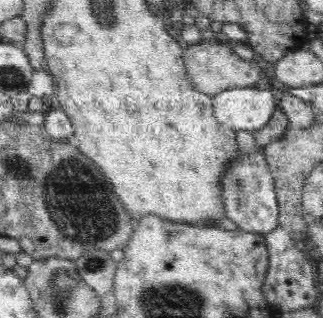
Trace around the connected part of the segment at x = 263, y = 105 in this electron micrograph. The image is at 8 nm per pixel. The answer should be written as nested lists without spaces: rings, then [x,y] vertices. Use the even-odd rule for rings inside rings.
[[[265,85],[231,88],[213,96],[214,116],[233,131],[253,132],[271,119],[278,108],[276,94]]]

